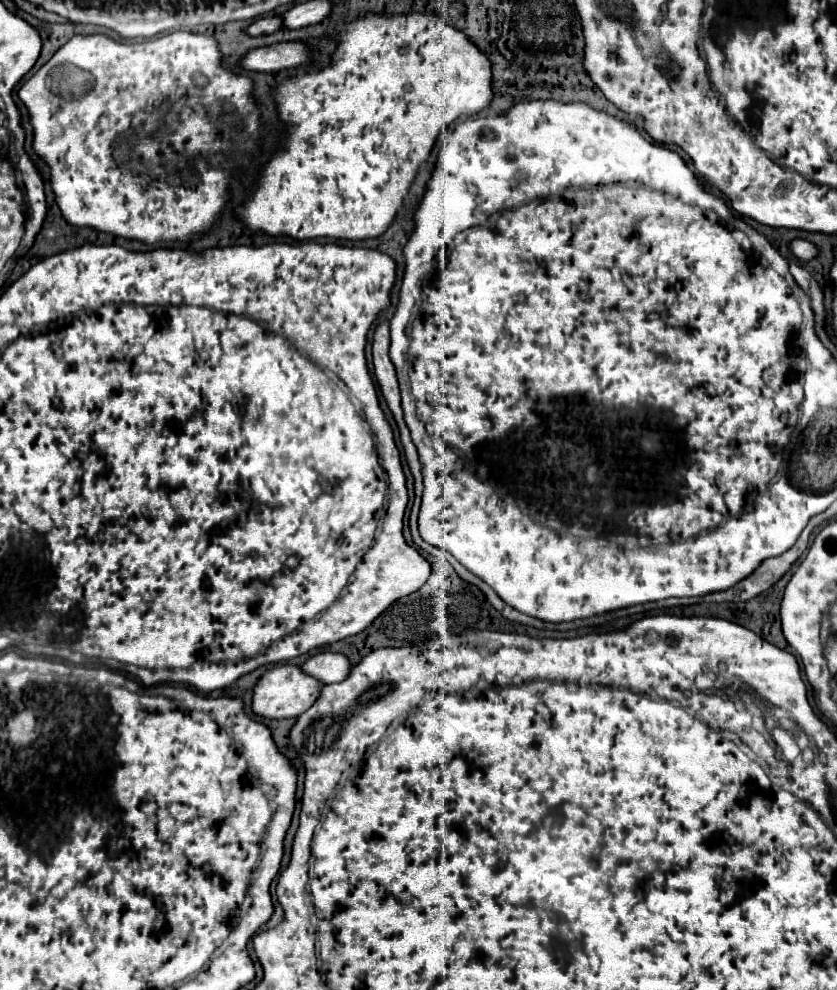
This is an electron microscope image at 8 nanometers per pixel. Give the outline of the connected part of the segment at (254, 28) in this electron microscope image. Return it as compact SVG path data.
M264 17L264 19L258 19L258 21L254 21L252 25L248 25L248 27L246 27L246 33L252 35L252 37L256 37L256 35L274 33L274 31L278 31L278 29L282 29L280 17Z

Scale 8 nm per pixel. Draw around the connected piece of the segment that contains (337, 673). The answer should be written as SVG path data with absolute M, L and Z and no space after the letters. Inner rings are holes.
M322 651L322 653L316 653L316 655L308 657L306 663L300 665L300 669L306 675L318 679L320 683L340 683L348 677L350 663L340 653Z

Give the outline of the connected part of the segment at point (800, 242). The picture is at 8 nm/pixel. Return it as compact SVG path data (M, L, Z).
M794 239L794 241L790 241L790 251L792 251L794 257L798 257L800 261L810 261L812 257L818 255L816 245L812 245L812 243L806 241L806 239Z

